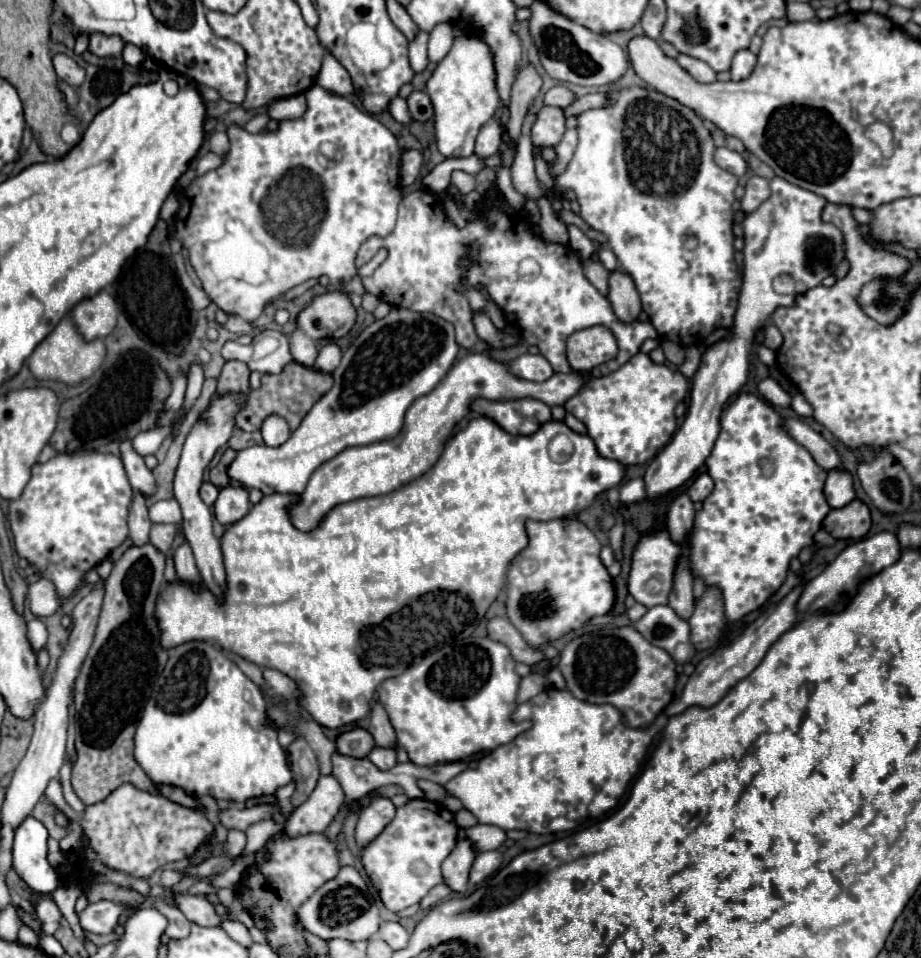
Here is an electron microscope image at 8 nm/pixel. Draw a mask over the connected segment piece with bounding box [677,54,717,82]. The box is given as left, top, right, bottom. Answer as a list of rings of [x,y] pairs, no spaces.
[[[679,54],[677,62],[679,62],[681,68],[685,68],[699,82],[715,82],[717,80],[715,72],[711,70],[711,66],[705,64],[705,62],[701,62],[701,60],[697,60],[697,58],[691,58],[687,54]]]

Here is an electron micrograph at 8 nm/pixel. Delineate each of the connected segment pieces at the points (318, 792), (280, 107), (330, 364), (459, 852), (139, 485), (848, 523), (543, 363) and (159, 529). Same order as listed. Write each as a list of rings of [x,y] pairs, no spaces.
[[[321,776],[315,790],[287,820],[287,836],[303,836],[313,832],[325,832],[343,804],[343,788],[333,776]]]
[[[303,94],[281,98],[269,104],[269,114],[275,120],[289,120],[289,118],[299,118],[307,110],[307,100]]]
[[[329,342],[321,348],[317,364],[313,368],[323,370],[323,372],[333,372],[339,366],[339,362],[341,362],[341,348],[335,342]]]
[[[463,838],[453,848],[451,856],[443,862],[443,878],[455,892],[465,892],[469,886],[469,870],[475,860],[475,844],[469,838]]]
[[[123,440],[119,446],[119,452],[121,452],[121,460],[123,460],[123,466],[125,466],[125,472],[127,472],[127,478],[133,486],[133,490],[141,492],[143,496],[151,494],[155,490],[155,478],[153,478],[151,470],[145,466],[143,456],[139,456],[133,450],[131,440]]]
[[[853,500],[843,508],[831,510],[823,520],[823,528],[837,540],[859,540],[871,528],[871,514],[867,504]]]
[[[523,354],[517,360],[513,360],[509,368],[519,378],[525,378],[531,382],[545,382],[553,376],[551,364],[547,364],[547,360],[541,354]]]
[[[153,524],[153,528],[151,528],[151,544],[157,550],[161,550],[163,554],[169,554],[175,534],[177,534],[175,524]]]

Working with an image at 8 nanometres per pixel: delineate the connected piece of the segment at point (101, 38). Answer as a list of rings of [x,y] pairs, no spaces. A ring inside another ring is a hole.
[[[91,34],[89,36],[89,52],[93,52],[99,58],[121,58],[123,42],[117,36]]]

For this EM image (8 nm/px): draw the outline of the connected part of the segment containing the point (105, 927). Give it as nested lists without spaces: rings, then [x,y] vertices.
[[[103,900],[103,902],[89,904],[79,914],[79,920],[81,920],[81,926],[83,926],[85,932],[91,932],[91,934],[111,934],[115,930],[115,926],[119,924],[121,912],[123,912],[123,906],[119,906],[115,902]]]

